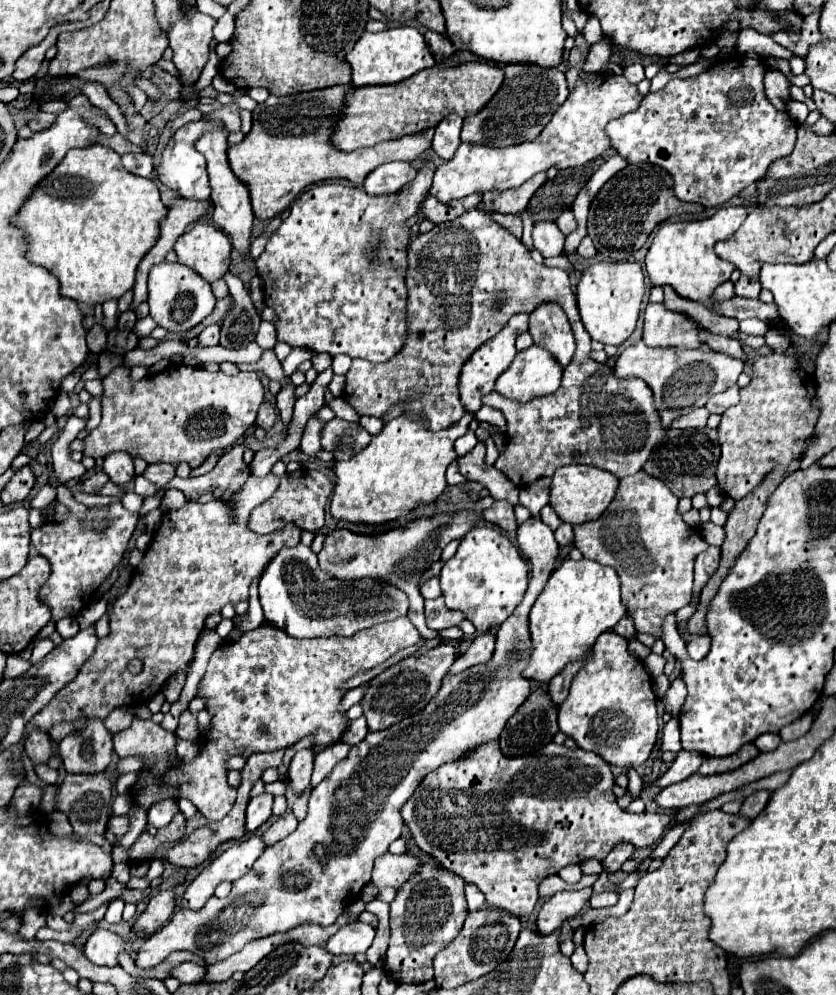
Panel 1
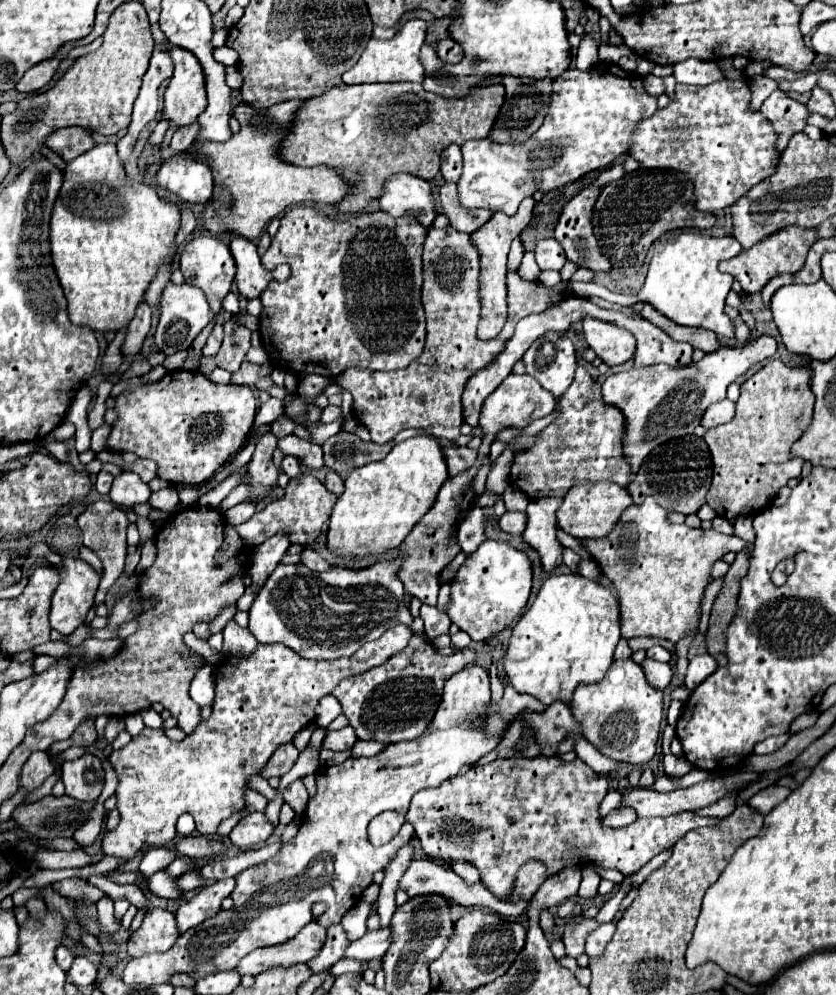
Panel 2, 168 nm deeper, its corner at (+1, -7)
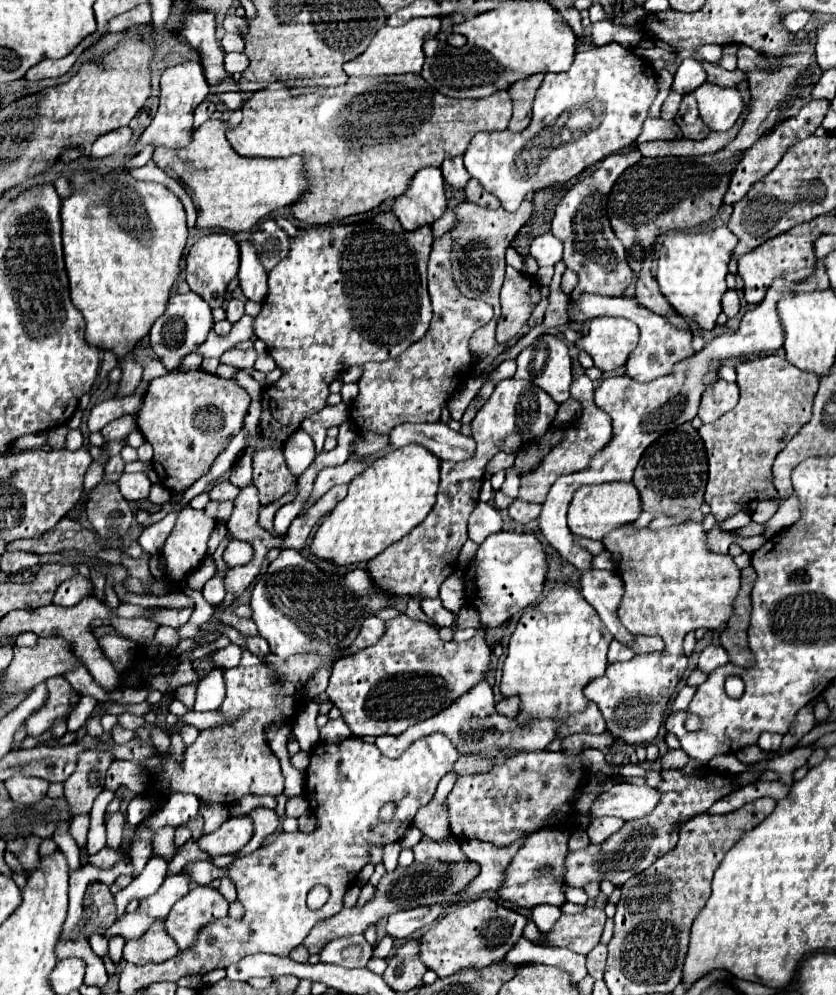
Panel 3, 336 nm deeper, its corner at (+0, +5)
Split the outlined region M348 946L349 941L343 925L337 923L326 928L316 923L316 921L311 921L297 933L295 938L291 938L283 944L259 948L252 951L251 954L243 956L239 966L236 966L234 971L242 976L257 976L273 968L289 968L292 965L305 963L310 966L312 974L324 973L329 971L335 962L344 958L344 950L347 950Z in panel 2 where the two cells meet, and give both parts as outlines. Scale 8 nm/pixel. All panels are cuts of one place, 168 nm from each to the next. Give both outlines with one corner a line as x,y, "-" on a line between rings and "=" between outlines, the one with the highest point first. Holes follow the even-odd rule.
311,921
295,938
283,944
259,948
243,956
234,971
244,975
260,975
273,968
289,968
301,963
307,964
316,957
326,943
327,928
=
337,923
327,928
326,943
316,957
306,964
310,966
312,974
329,971
335,962
344,958
344,950
347,950
349,941
343,925

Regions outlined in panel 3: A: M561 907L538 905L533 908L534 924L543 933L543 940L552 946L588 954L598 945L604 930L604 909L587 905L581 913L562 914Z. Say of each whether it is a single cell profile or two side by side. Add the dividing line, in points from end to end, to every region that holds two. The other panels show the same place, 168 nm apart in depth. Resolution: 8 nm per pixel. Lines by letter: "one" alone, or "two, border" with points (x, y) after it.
A: two, border (561, 913), (551, 930), (543, 934)

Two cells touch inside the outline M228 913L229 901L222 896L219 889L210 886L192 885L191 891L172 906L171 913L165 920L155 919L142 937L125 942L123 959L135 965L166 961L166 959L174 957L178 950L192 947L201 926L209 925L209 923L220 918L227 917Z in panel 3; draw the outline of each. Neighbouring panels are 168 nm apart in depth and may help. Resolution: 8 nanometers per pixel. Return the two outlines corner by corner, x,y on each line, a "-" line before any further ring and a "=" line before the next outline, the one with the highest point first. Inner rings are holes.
192,885
191,891
172,906
165,919
166,931
176,941
179,950
189,949
201,926
227,917
228,913
229,901
219,889
=
155,919
140,938
125,942
123,959
135,965
161,962
178,953
178,945
167,933
164,919

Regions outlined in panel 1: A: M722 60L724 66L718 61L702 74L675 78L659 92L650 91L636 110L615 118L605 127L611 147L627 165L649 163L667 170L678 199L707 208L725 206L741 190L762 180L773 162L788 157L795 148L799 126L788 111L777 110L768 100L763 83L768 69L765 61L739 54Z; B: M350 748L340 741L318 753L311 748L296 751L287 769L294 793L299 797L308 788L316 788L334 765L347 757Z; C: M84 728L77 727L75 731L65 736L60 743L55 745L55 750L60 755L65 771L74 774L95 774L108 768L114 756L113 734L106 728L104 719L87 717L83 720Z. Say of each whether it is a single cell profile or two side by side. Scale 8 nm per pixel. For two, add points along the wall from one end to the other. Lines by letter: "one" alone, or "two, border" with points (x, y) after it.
A: one
B: two, border (315, 753), (312, 770), (309, 787)
C: one

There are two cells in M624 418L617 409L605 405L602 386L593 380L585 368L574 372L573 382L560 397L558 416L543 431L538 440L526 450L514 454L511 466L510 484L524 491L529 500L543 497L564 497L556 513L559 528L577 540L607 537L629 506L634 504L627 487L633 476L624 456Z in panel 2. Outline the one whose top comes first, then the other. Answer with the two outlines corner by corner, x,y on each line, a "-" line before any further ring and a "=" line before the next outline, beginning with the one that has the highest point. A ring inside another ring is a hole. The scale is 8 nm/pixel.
585,368
574,372
573,382
560,397
558,416
526,450
514,454
510,484
524,491
529,500
564,497
573,486
612,481
627,488
633,476
624,456
624,418
617,409
605,405
602,386
=
612,481
573,486
564,496
563,504
556,513
559,528
577,540
607,537
629,506
634,504
627,488

